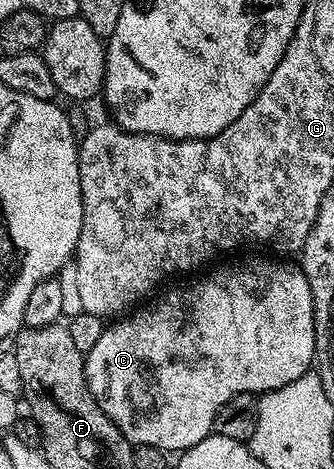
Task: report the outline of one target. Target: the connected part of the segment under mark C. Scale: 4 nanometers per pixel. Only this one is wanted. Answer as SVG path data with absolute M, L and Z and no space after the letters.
M265 256L269 258L249 258L246 262L237 262L234 266L221 266L218 270L213 270L210 274L205 274L202 278L197 278L194 282L189 282L186 286L177 286L174 290L169 290L157 303L154 304L153 310L145 310L142 314L130 313L128 316L130 318L122 317L120 320L122 322L117 322L112 326L112 324L106 325L103 336L99 336L98 342L95 344L95 348L91 348L91 352L85 355L85 377L89 379L89 387L91 392L95 396L95 400L103 408L103 412L107 412L107 416L114 422L119 428L119 432L123 432L123 436L126 440L133 443L134 446L154 446L159 448L162 452L170 452L169 450L177 450L176 452L184 452L190 450L195 444L199 444L199 440L209 437L210 434L214 433L214 422L216 420L216 414L221 408L232 397L236 394L247 393L254 396L260 396L265 393L266 390L274 390L275 388L283 388L283 384L291 384L291 380L299 380L299 376L310 373L311 367L314 365L313 357L318 353L315 348L315 303L313 297L311 296L311 284L307 280L307 276L301 270L300 265L291 263L289 260L278 260L273 256Z

